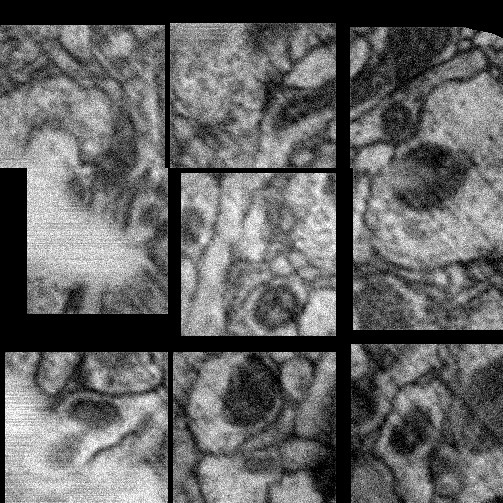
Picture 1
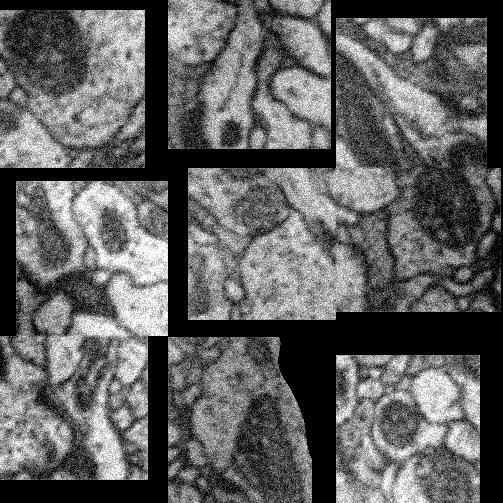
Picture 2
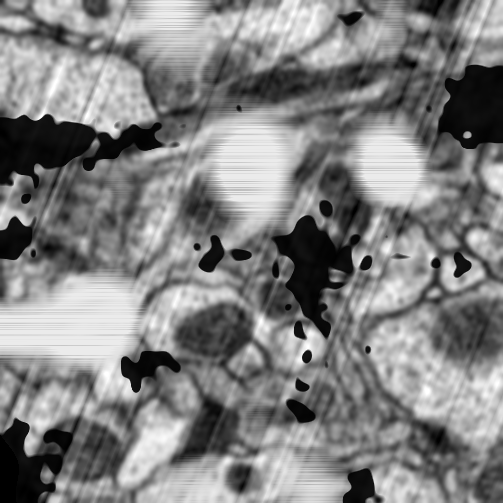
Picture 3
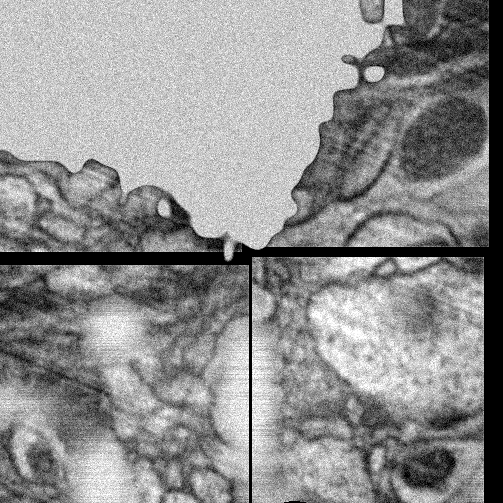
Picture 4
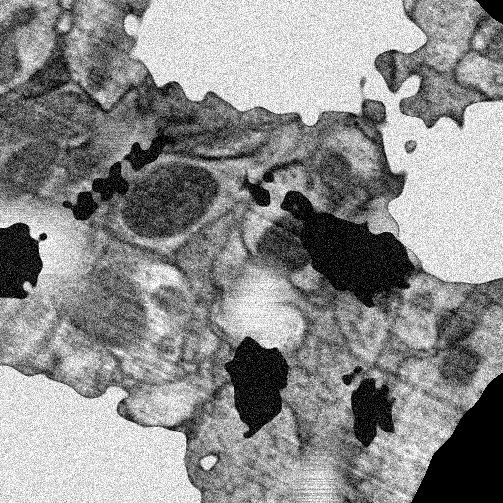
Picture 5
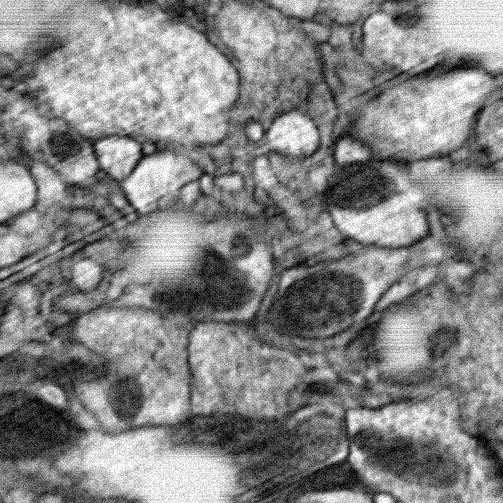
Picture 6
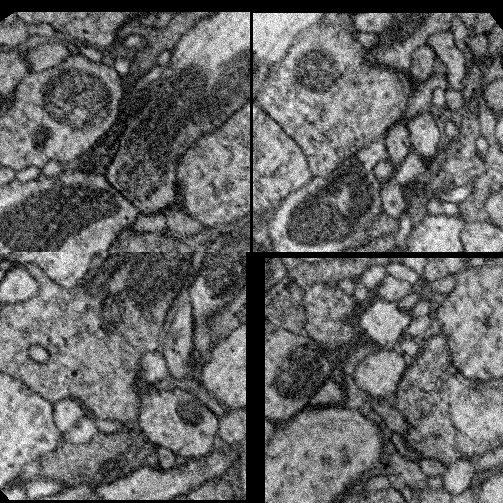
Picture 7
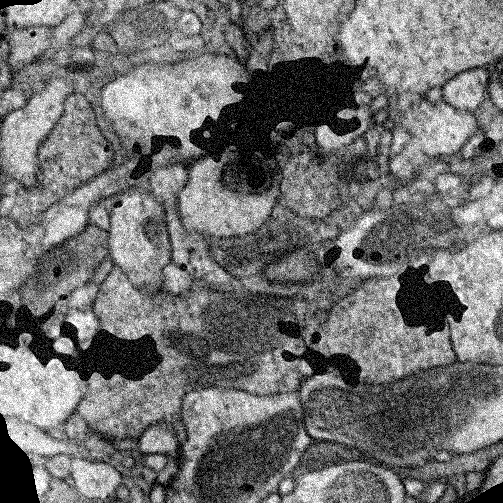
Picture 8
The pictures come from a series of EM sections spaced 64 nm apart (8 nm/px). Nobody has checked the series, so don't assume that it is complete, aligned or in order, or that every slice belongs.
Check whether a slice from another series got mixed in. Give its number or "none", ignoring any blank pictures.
none

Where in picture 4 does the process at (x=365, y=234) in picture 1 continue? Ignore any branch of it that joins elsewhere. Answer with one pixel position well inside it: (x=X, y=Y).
(x=142, y=490)

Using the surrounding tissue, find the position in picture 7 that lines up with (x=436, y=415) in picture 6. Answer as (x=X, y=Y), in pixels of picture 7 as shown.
(x=67, y=253)

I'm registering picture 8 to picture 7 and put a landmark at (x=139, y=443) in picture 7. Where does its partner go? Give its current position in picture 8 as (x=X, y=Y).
(x=98, y=248)

